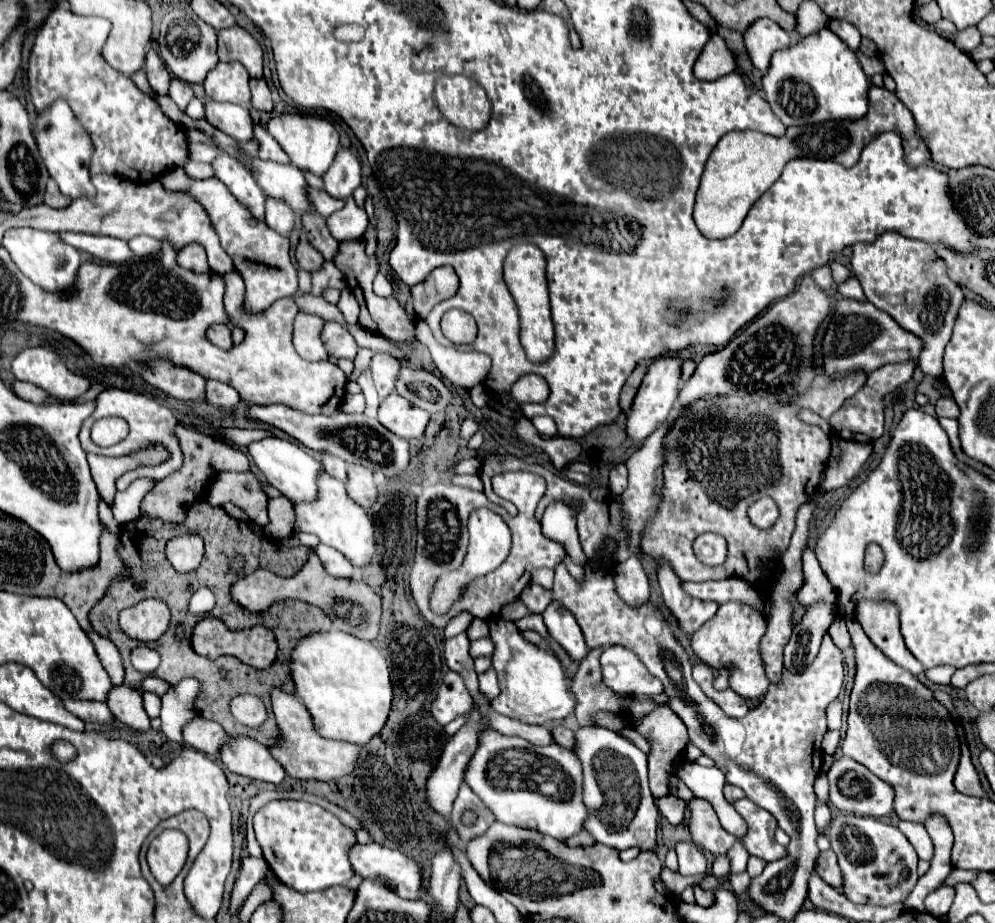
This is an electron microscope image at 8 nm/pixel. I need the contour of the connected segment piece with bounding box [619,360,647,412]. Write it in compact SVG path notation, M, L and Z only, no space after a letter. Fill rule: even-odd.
M643 360L643 362L637 364L637 368L633 370L633 374L627 378L627 382L625 382L625 386L623 386L623 392L621 392L621 400L619 400L621 412L629 412L631 402L633 402L639 386L641 386L641 380L643 380L645 372L647 372L647 362Z

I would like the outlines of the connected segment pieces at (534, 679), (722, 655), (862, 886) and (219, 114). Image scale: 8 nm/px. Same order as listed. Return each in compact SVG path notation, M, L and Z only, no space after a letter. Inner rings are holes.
M495 618L489 620L491 628L491 640L495 642L493 652L493 668L499 674L499 686L501 694L491 702L499 714L505 714L509 718L515 718L525 724L541 724L547 726L547 722L563 720L569 714L575 712L575 696L569 686L569 678L565 676L561 662L543 648L537 648L529 644L517 626L509 620ZM501 666L505 666L505 674L501 672Z
M727 602L719 604L715 616L691 636L693 652L711 668L719 668L723 664L735 664L735 672L731 674L729 686L739 692L743 698L761 698L769 688L769 680L765 674L765 662L761 658L759 642L765 636L767 618L749 604L743 602Z
M839 814L825 828L825 836L831 842L831 848L839 860L839 868L843 872L845 886L841 888L841 892L851 902L889 906L903 902L915 888L919 880L919 858L907 836L895 824L877 818Z
M209 100L205 104L205 112L211 126L219 128L239 144L253 140L253 120L247 108L237 104L215 104Z

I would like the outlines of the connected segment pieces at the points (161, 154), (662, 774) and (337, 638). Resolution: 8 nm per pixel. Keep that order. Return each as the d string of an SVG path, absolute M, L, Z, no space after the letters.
M61 6L53 8L35 38L35 46L29 58L29 68L27 68L29 92L33 98L35 110L39 114L59 98L67 100L75 118L89 132L93 142L93 156L89 166L91 176L109 174L109 176L119 176L129 180L133 178L137 182L157 180L167 168L175 166L177 162L189 156L187 138L185 138L185 132L161 112L155 98L141 92L131 78L123 76L121 72L117 72L107 64L101 50L109 38L109 32L111 32L111 22L107 18L79 16L79 14L73 14L69 8L61 8Z
M659 704L657 708L653 708L651 712L647 712L639 724L637 724L637 732L649 740L649 784L651 784L651 794L653 798L661 798L665 794L669 794L669 778L673 774L677 774L681 762L683 762L683 752L685 746L689 744L689 734L687 728L683 724L683 720L667 706L667 704Z
M339 630L313 632L293 648L289 672L295 684L295 696L301 698L309 710L319 736L367 744L383 728L393 698L393 686L387 660L373 642L359 640Z

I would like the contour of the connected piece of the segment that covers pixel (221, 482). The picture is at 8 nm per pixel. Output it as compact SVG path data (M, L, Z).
M221 472L211 480L209 486L209 504L211 506L223 506L223 504L235 504L239 506L251 520L255 520L257 524L261 524L263 528L269 524L269 516L267 516L267 496L261 490L259 478L253 472Z

